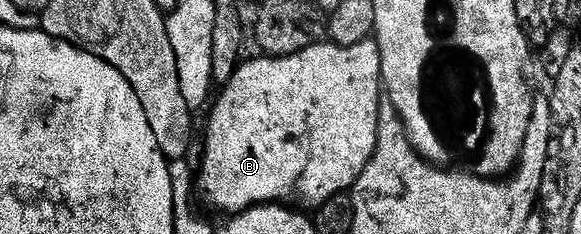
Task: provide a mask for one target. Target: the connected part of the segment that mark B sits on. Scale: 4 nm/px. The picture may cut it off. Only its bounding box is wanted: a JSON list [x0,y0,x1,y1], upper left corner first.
[196,40,384,216]

